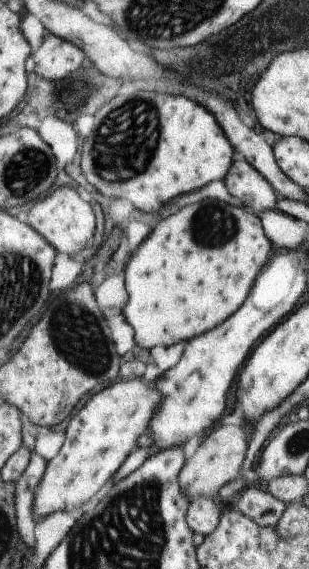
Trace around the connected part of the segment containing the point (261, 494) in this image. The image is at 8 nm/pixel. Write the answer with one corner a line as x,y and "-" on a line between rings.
249,488
241,495
236,509
262,526
277,526
287,506
268,491

